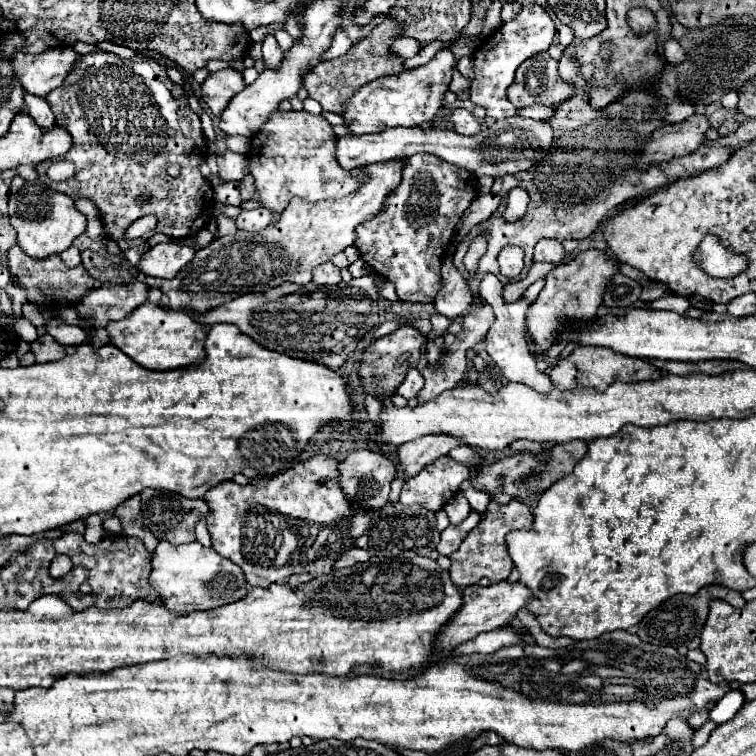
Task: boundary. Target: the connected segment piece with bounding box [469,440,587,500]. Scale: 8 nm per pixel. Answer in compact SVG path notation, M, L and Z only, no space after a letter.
M575 440L575 442L565 442L565 444L555 444L547 456L539 458L539 456L533 456L533 454L527 454L527 452L521 452L521 454L513 454L509 458L503 458L499 462L493 462L493 464L483 464L479 466L479 474L477 476L471 476L471 484L477 488L477 490L485 490L489 496L495 496L495 494L509 494L513 498L519 498L519 500L529 500L529 498L537 498L539 492L547 490L549 486L555 484L555 480L571 474L571 470L575 468L575 464L585 456L587 452L587 444L583 440Z

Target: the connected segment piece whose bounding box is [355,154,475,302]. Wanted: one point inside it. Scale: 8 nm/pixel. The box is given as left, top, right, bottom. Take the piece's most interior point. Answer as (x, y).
(405, 243)

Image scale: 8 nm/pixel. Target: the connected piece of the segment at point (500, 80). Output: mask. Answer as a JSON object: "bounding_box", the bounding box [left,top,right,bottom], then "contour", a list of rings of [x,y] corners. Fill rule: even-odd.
{"bounding_box":[471,4,555,120],"contour":[[[533,4],[533,6],[521,6],[519,14],[505,22],[501,28],[495,30],[495,34],[487,36],[475,50],[473,54],[473,80],[471,80],[471,102],[475,106],[483,106],[489,118],[495,120],[503,120],[511,114],[515,114],[515,106],[511,106],[511,102],[507,102],[505,90],[507,86],[513,82],[515,78],[515,70],[519,68],[521,62],[525,62],[527,58],[545,52],[555,36],[555,24],[549,18],[549,14]]]}

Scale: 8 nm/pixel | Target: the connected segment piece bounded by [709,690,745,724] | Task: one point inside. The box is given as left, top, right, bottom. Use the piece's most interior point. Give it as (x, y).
(730, 704)

